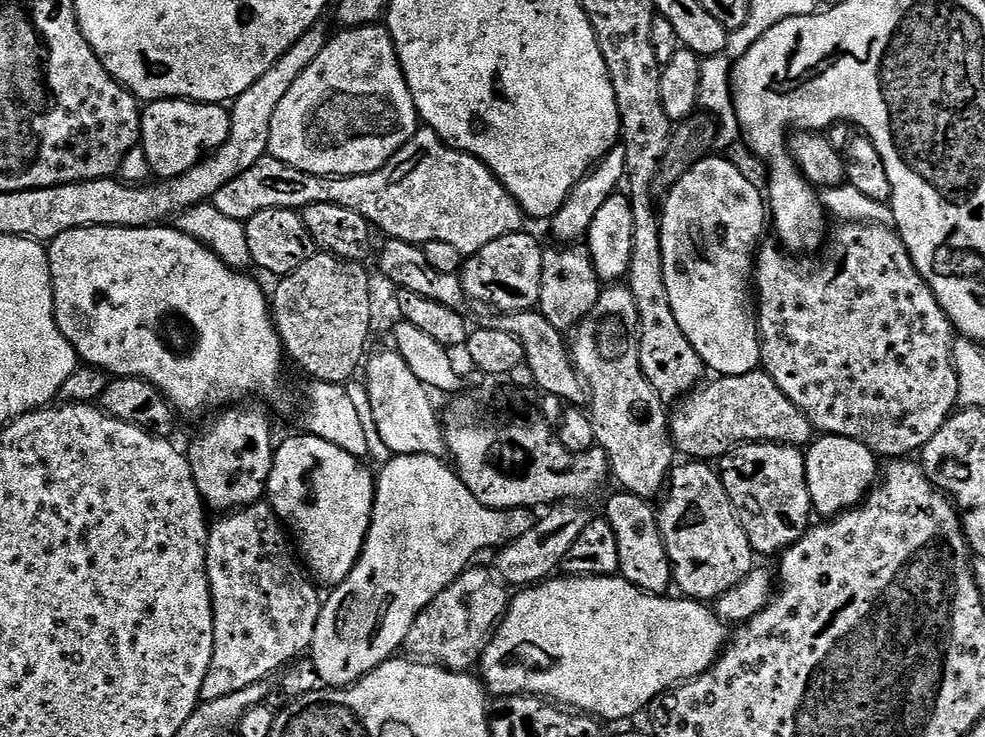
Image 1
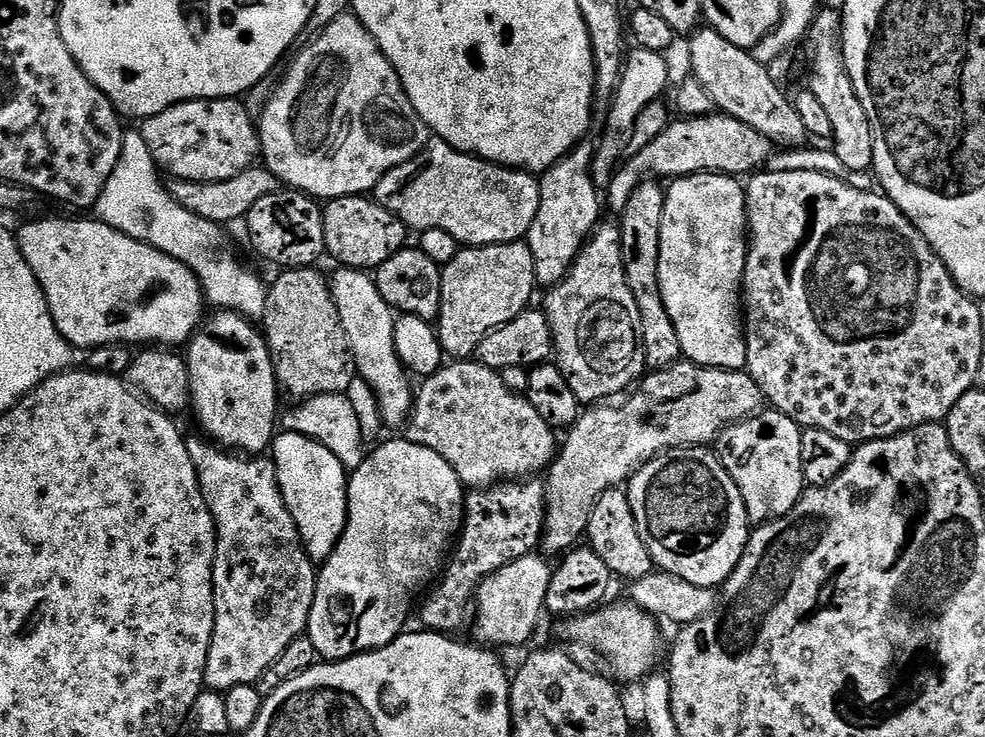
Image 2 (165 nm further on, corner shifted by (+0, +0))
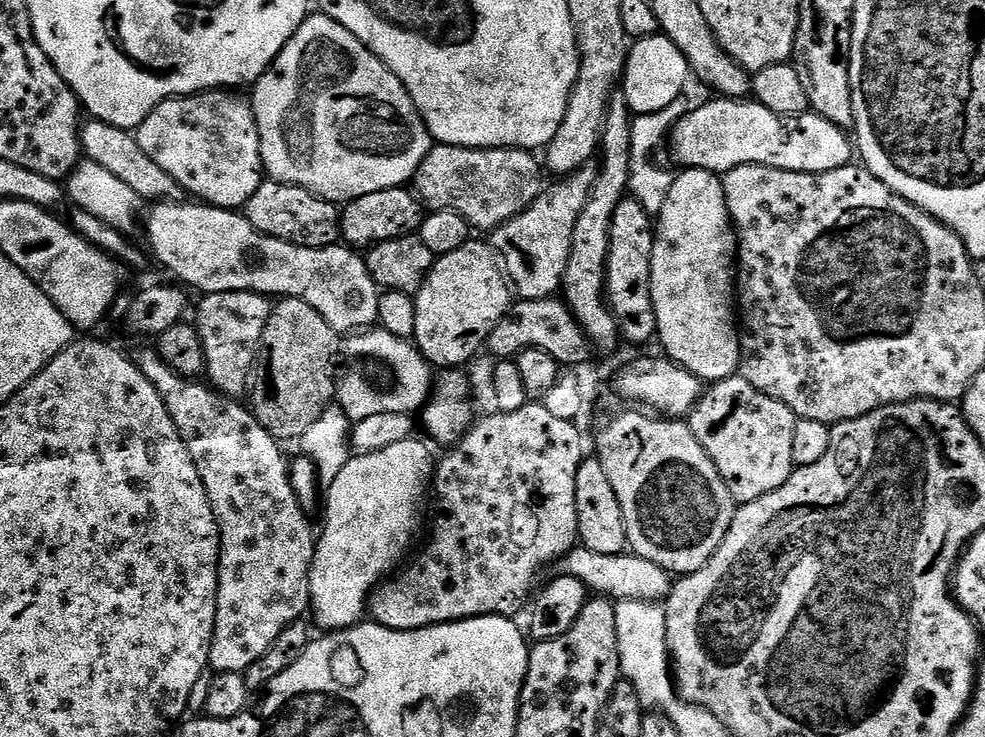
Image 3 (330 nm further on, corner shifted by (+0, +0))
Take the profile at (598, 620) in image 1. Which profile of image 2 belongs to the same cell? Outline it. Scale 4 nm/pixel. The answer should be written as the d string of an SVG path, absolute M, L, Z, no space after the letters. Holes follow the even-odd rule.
M625 602L625 604L605 603L595 610L585 612L578 616L565 619L564 636L568 640L573 640L576 644L589 644L592 648L597 648L602 655L608 659L608 664L624 680L643 681L651 671L650 666L656 658L656 651L660 648L660 632L656 629L657 621L649 616L647 612L638 607L637 604Z

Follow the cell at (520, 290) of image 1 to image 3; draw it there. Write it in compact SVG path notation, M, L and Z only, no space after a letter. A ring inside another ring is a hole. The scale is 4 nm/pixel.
M479 239L469 240L466 246L454 250L454 254L439 257L433 263L420 291L415 293L416 313L414 314L414 343L429 364L440 370L456 370L467 360L476 356L479 348L483 349L488 336L502 322L509 308L514 303L514 292L498 263L498 256L487 243L479 244Z

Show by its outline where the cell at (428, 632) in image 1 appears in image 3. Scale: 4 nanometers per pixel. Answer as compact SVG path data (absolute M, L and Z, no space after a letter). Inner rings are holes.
M577 546L559 561L559 571L566 576L578 578L593 593L606 596L613 602L621 600L650 600L660 602L672 590L673 577L662 566L635 554L611 556L594 554L594 550Z

